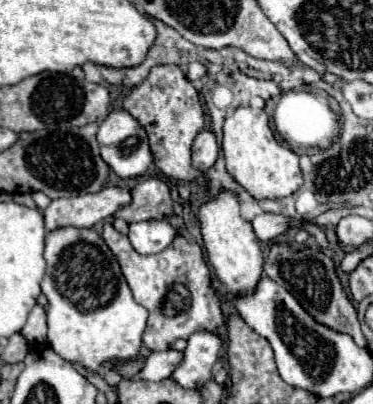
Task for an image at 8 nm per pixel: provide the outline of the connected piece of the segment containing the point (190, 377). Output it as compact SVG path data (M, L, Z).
M207 330L195 332L187 340L187 348L183 350L185 358L173 372L173 380L177 380L183 388L201 388L211 380L211 368L219 358L223 340Z

